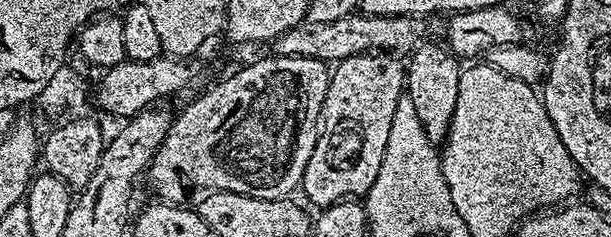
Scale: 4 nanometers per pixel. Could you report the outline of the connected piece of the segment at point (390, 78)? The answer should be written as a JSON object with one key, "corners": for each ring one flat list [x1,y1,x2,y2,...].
{"corners":[[384,53,355,55,339,60,337,67,340,68,331,72,322,112,322,126,318,131,314,153,310,153,302,184,302,192,316,209,330,207,333,203,342,203,353,197,367,196,368,190,374,185,378,169,382,169,386,141,390,141,390,121,394,121,394,109,406,87,401,64,399,67,392,59,395,58]]}

